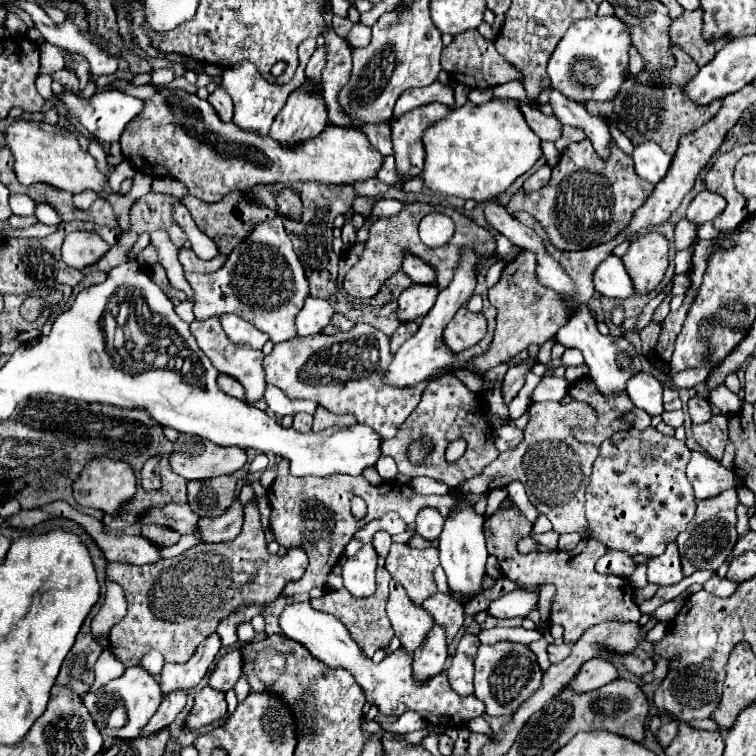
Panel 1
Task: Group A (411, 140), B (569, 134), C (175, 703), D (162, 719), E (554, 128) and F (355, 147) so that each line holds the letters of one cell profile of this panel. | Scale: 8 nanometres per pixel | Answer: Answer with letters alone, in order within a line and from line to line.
A
B
C D
E
F

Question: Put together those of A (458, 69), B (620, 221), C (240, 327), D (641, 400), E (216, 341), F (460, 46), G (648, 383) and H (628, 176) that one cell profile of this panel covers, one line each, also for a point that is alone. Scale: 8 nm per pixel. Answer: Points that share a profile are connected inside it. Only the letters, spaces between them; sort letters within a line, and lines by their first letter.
A F
B H
C
D G
E

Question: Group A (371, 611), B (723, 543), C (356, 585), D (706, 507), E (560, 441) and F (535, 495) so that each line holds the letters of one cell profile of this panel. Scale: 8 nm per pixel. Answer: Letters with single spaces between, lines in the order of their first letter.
A
B D
C
E F

